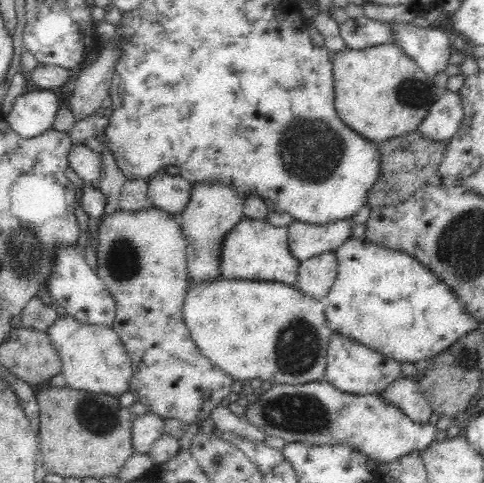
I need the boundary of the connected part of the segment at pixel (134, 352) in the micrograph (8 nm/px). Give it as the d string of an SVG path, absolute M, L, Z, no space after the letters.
M156 206L140 209L137 211L122 211L116 212L114 215L107 217L100 223L99 231L99 251L97 253L97 275L100 280L105 284L107 291L111 293L115 302L115 315L112 322L112 328L116 331L118 338L122 341L125 351L130 357L132 366L132 376L129 382L129 390L131 390L136 398L142 404L146 405L148 411L159 414L163 418L175 418L186 424L197 422L198 419L208 418L210 411L220 405L223 398L232 392L230 390L230 383L233 378L221 371L217 367L214 367L206 356L203 356L200 349L194 344L191 339L190 333L186 328L183 316L182 316L182 301L184 293L186 292L188 276L188 263L186 260L186 239L182 228L178 226L175 216L158 208Z

